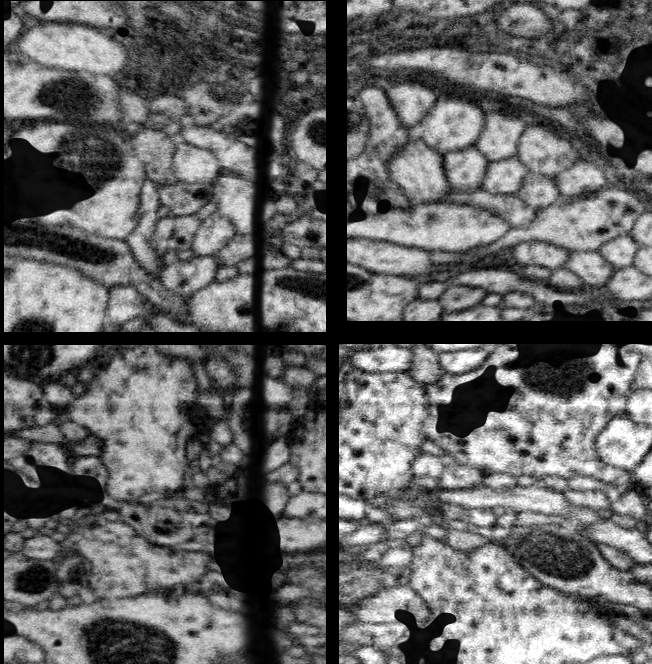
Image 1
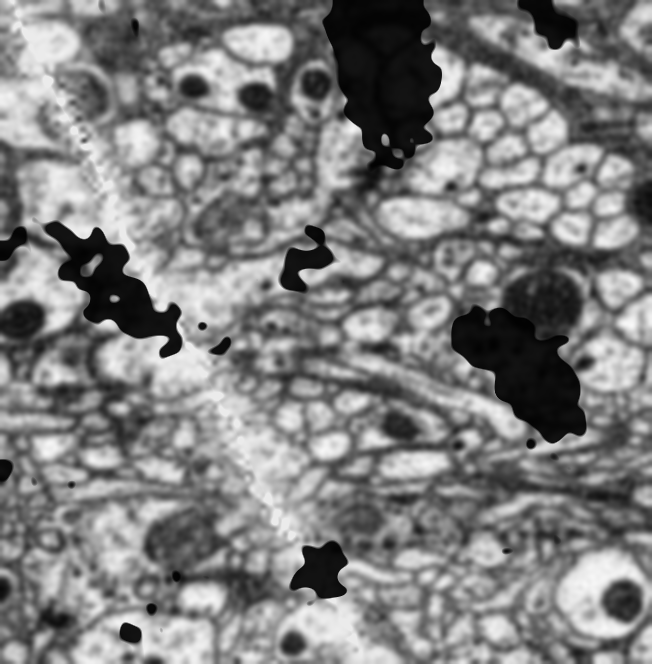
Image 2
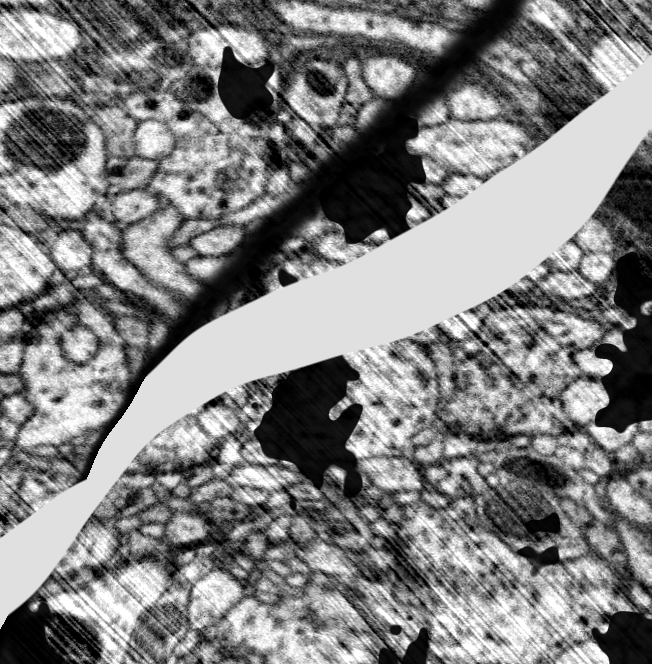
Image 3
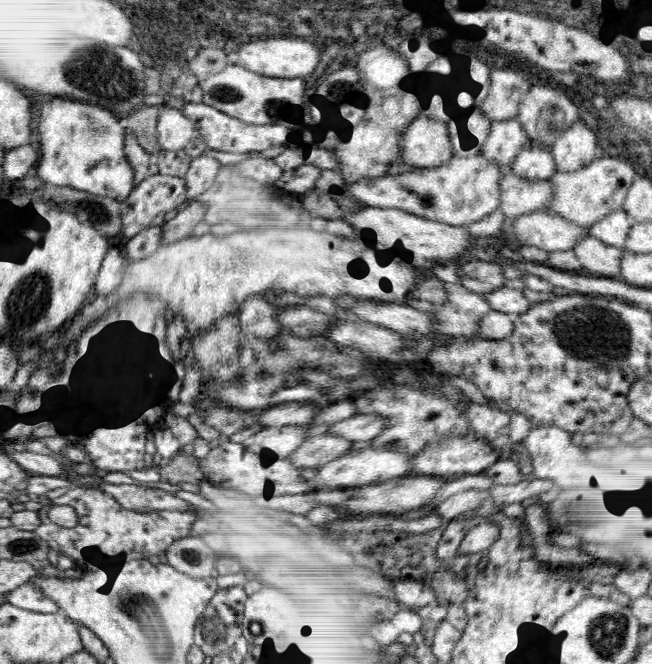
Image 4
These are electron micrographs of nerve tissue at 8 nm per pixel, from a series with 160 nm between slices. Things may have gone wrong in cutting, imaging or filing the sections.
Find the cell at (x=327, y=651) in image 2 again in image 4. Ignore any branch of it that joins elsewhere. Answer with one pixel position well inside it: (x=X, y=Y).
(x=275, y=618)

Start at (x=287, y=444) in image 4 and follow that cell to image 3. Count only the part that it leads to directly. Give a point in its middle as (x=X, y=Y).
(x=218, y=421)

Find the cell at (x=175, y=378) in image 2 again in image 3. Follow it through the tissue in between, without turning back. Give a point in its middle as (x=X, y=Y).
(x=72, y=399)

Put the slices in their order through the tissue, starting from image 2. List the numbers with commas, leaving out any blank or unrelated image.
2, 4, 1, 3

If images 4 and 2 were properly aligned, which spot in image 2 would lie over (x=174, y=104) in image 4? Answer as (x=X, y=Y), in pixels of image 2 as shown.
(x=132, y=101)

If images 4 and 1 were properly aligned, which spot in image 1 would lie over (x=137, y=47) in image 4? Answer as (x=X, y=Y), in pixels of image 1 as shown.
(x=142, y=88)

